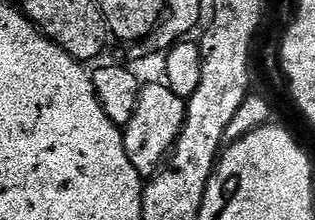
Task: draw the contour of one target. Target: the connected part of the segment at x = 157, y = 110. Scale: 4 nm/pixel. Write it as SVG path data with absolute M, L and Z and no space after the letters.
M146 82L139 95L139 105L135 109L135 117L123 129L127 157L131 157L131 165L142 177L152 177L161 170L167 156L177 144L177 138L185 125L185 105L187 100L179 97L169 88L168 83Z

